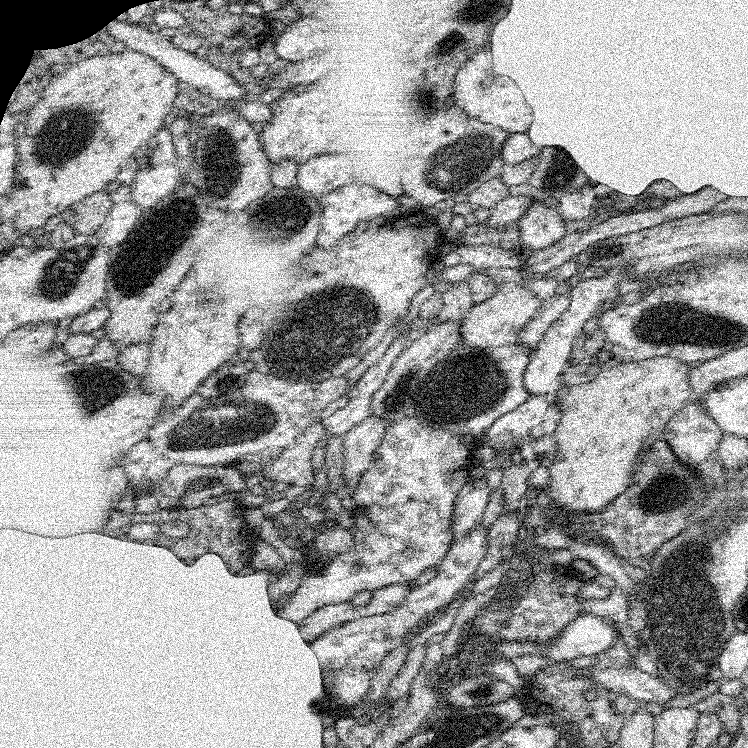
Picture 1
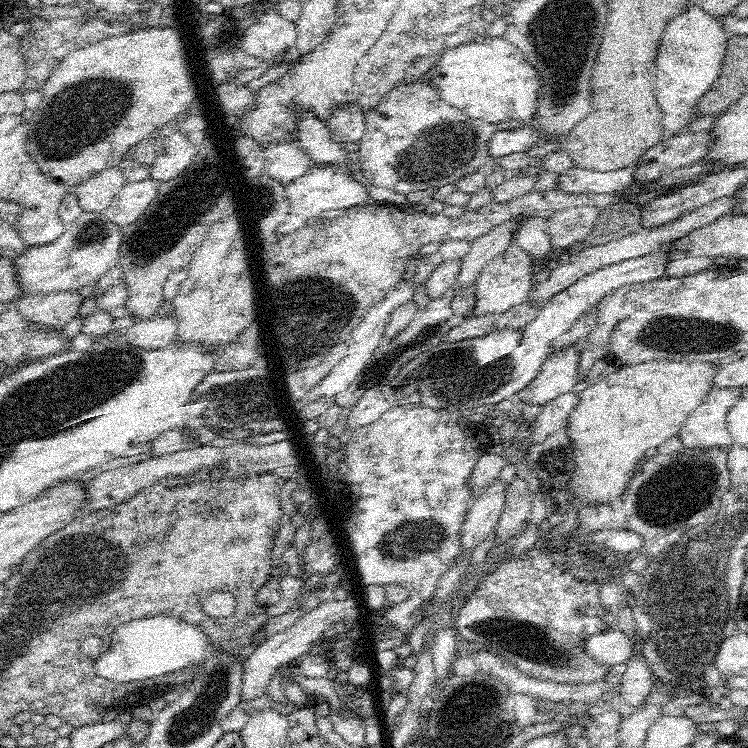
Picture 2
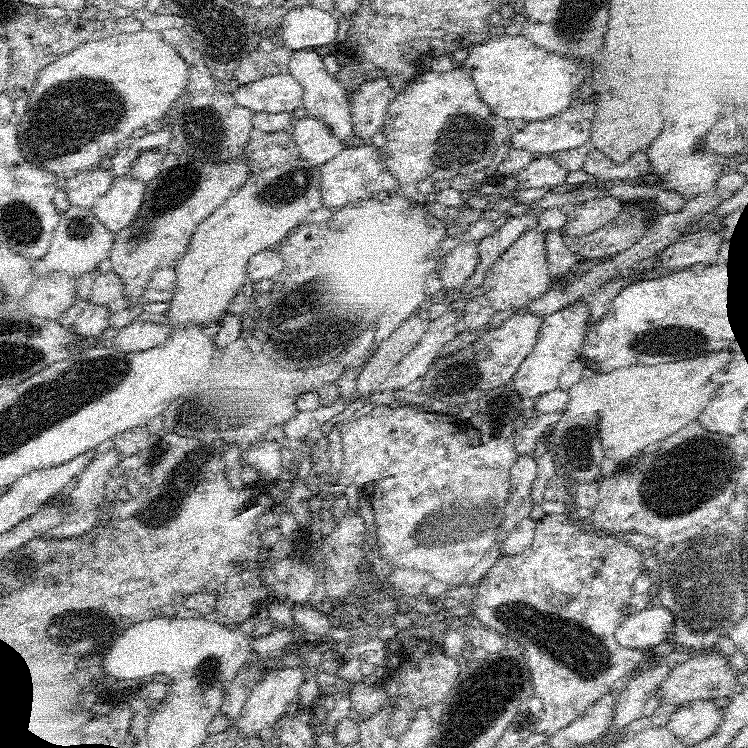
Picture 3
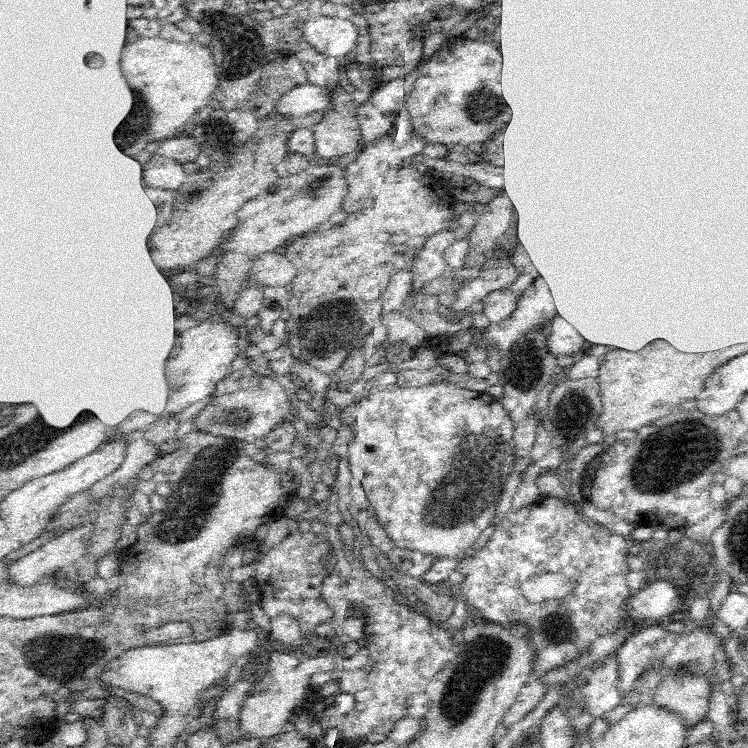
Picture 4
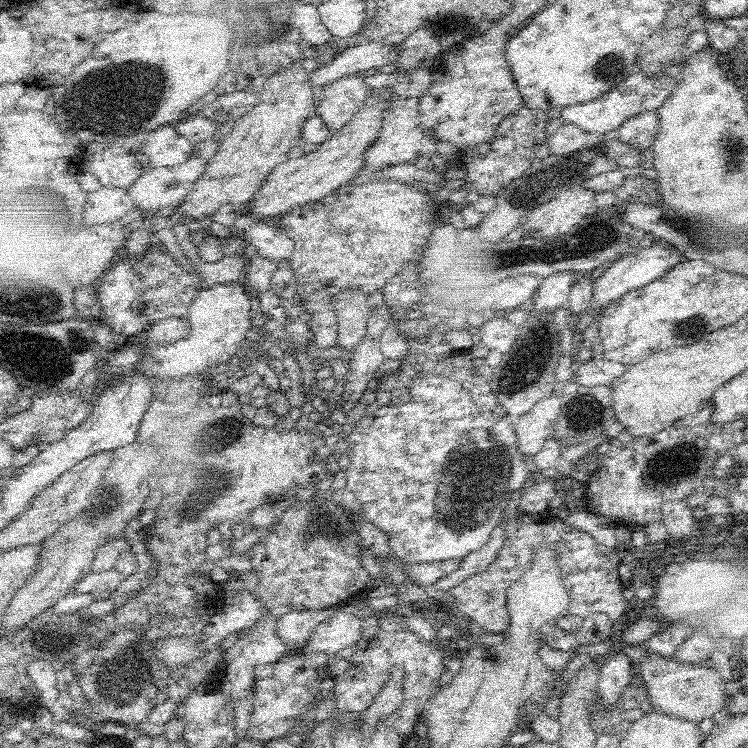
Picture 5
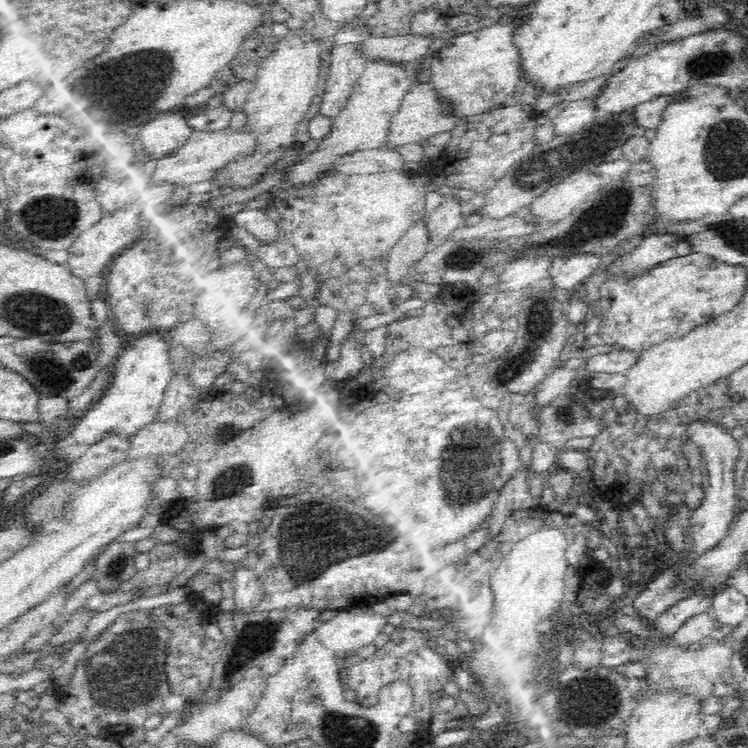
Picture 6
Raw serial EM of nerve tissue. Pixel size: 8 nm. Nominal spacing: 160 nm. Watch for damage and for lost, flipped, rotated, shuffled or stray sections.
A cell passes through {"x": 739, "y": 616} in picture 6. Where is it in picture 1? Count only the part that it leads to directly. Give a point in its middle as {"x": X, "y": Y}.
{"x": 740, "y": 651}

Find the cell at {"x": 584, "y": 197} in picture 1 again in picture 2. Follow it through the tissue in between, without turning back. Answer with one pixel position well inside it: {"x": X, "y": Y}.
{"x": 579, "y": 179}

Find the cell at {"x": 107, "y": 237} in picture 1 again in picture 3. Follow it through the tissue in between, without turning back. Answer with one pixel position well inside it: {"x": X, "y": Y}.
{"x": 122, "y": 206}

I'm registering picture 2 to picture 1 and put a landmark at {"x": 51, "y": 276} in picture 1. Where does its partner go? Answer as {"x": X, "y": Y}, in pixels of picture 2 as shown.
{"x": 52, "y": 264}

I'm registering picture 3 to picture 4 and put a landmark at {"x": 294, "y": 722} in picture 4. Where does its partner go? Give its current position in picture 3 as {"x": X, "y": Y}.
{"x": 313, "y": 698}

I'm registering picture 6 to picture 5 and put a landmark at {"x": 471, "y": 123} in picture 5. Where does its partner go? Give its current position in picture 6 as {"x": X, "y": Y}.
{"x": 467, "y": 117}

